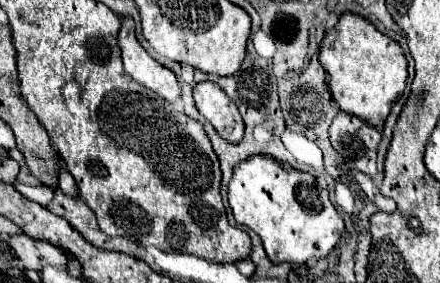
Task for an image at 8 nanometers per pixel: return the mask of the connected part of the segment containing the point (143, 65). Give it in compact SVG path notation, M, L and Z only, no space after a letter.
M129 16L121 18L121 28L117 36L117 44L121 50L121 60L125 66L125 72L145 88L157 92L167 102L175 102L181 94L181 88L177 84L175 74L161 66L157 60L153 60L145 48L135 38L135 22Z

